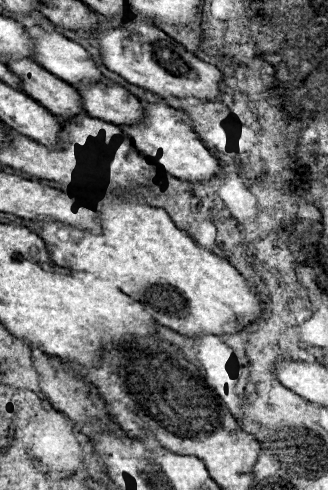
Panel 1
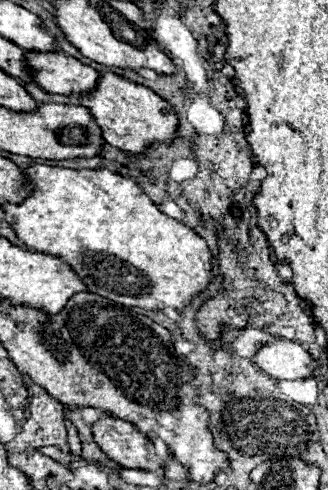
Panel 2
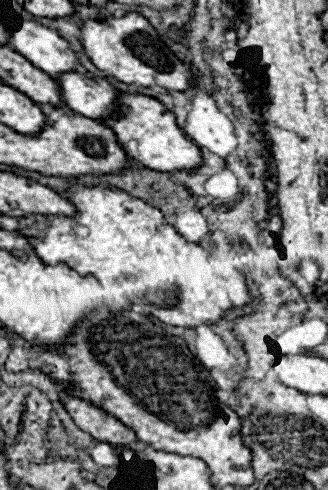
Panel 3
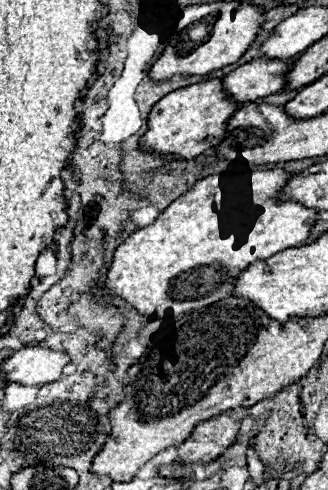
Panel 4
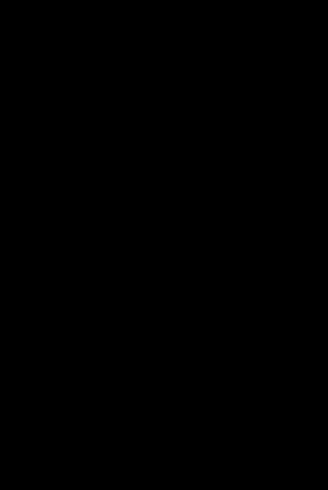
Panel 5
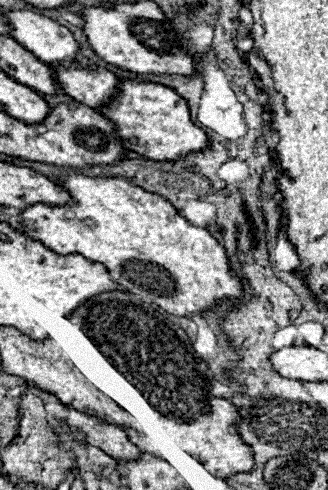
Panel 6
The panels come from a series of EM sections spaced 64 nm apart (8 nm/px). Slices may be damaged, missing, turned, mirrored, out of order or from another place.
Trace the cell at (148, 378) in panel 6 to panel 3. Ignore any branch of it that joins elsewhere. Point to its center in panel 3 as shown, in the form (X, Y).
(121, 363)

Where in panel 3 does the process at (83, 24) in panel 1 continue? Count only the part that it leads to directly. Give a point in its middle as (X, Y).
(44, 2)

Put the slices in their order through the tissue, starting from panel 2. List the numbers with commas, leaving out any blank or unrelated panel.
2, 4, 6, 3, 1

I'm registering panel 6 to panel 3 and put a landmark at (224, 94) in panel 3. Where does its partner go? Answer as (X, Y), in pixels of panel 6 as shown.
(240, 83)

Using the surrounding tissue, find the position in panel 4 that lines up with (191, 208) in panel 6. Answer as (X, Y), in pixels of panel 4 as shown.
(144, 216)

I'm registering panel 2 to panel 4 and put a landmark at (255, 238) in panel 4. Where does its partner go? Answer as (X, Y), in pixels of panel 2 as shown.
(72, 238)

